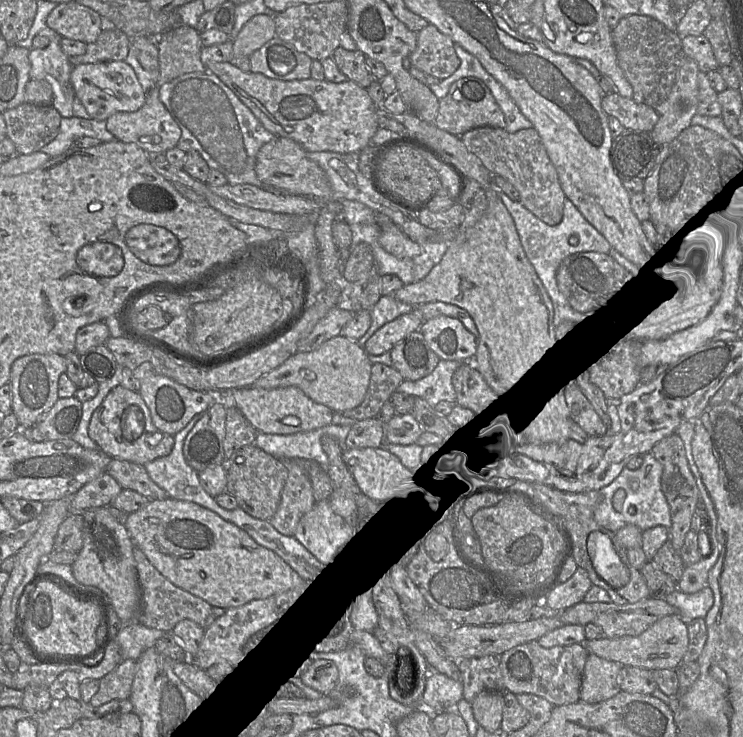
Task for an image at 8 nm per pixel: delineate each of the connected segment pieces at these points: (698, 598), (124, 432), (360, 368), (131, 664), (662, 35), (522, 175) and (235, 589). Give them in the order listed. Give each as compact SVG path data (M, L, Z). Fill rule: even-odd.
M706 586L694 594L685 594L676 589L665 600L677 609L677 615L687 624L697 618L705 619L713 606L714 596L711 588Z
M120 385L112 389L93 412L88 434L99 449L111 458L140 465L169 455L174 446L174 437L160 431L154 425L150 411L140 393Z
M339 335L313 351L295 353L280 366L259 377L252 386L264 389L295 386L314 402L327 406L334 413L342 413L363 402L372 365L364 348Z
M122 660L113 671L99 680L99 689L91 698L89 704L99 707L112 700L128 699L136 670L136 660Z
M643 15L621 18L611 34L617 63L632 86L634 101L655 109L668 97L686 57L681 37L656 19Z
M478 127L465 132L460 139L491 174L505 178L514 186L519 193L519 202L533 215L549 226L561 222L566 196L556 169L534 128L508 133L502 128Z
M169 497L165 500L150 501L144 508L128 514L125 518L124 525L135 546L145 554L149 562L158 570L158 572L160 572L175 586L193 594L194 596L202 598L213 607L228 609L244 605L255 599L267 598L282 590L293 587L301 577L276 553L256 543L244 530L240 529L235 524L222 519L213 511L194 502L176 500Z

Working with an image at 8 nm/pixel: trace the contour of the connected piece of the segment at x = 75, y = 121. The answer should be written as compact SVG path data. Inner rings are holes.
M69 117L61 119L60 130L54 140L45 145L40 151L50 157L56 157L71 147L82 137L93 137L103 142L117 140L106 128L106 120L85 119L79 117Z

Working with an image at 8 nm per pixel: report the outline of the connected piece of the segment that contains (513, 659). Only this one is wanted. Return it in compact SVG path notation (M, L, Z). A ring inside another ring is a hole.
M532 641L516 646L498 657L504 692L534 694L554 706L576 703L588 655L583 644L543 648Z

